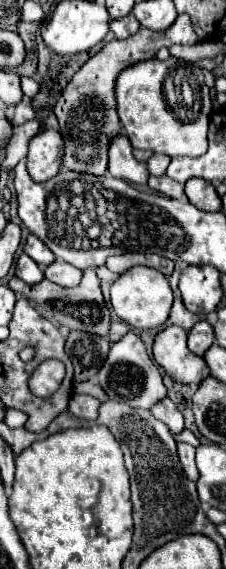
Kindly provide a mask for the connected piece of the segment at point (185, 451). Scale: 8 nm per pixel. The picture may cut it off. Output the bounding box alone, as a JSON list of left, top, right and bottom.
[177,444,199,482]

